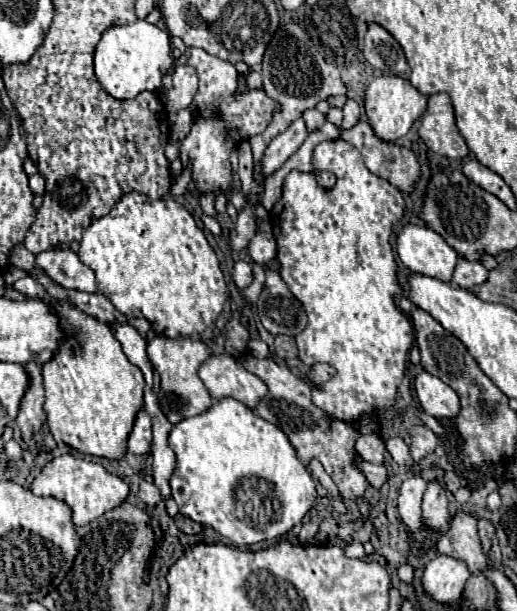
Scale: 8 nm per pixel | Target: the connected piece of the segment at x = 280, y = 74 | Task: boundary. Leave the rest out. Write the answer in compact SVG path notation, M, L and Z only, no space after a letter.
M292 21L278 27L278 31L272 35L266 47L266 53L262 59L262 89L266 91L266 95L270 95L270 99L278 103L278 111L274 113L266 131L248 139L252 147L252 155L254 155L254 179L258 183L264 183L262 167L258 167L258 163L262 163L262 155L268 143L278 133L286 131L286 127L290 127L290 123L294 123L306 109L316 107L322 99L346 93L346 87L340 81L340 73L336 65L328 65L326 59L320 55L318 47L314 47L310 35L298 23L292 23Z

